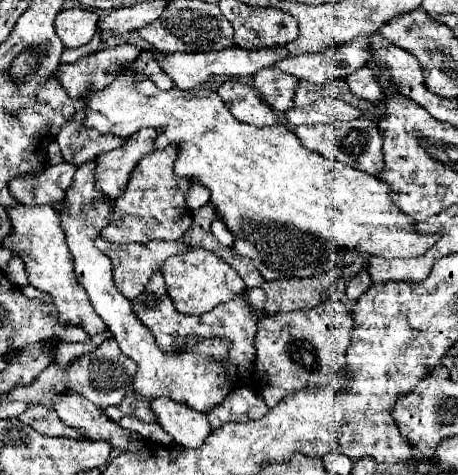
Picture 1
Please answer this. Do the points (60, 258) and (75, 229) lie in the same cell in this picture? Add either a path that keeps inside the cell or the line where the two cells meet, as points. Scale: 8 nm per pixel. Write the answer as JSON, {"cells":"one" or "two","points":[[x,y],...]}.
{"cells":"two","points":[[59,212],[61,226],[64,230],[70,253],[74,258],[76,277],[82,284],[82,287],[86,289],[87,296],[92,303]]}

